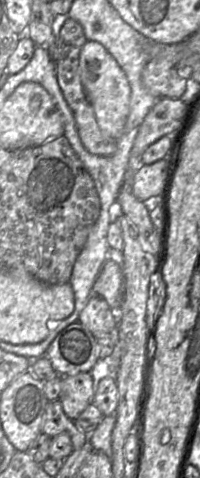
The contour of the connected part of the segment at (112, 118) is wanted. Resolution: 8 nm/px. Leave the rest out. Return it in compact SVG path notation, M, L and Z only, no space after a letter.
M87 40L79 55L79 74L103 136L116 141L121 136L129 115L131 89L125 73L100 43Z

